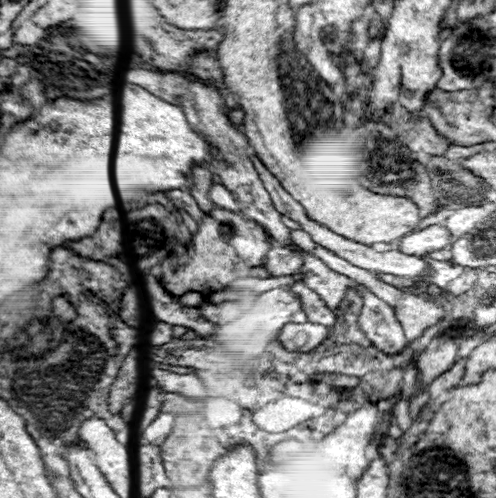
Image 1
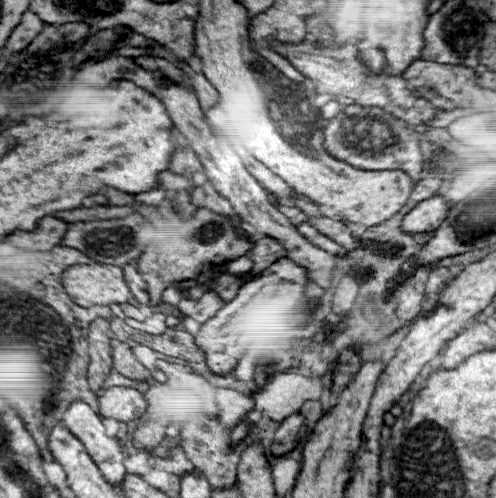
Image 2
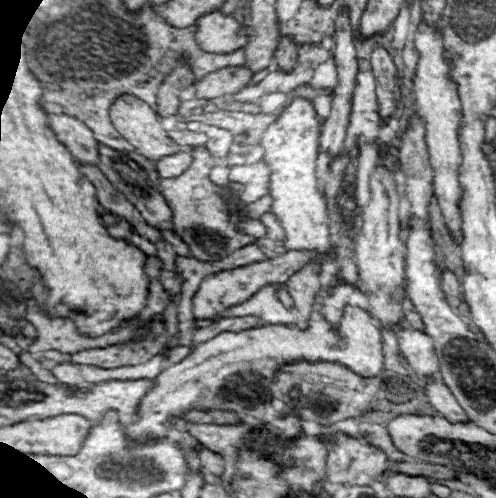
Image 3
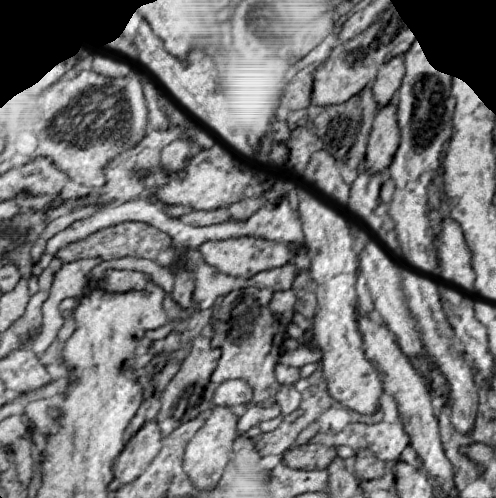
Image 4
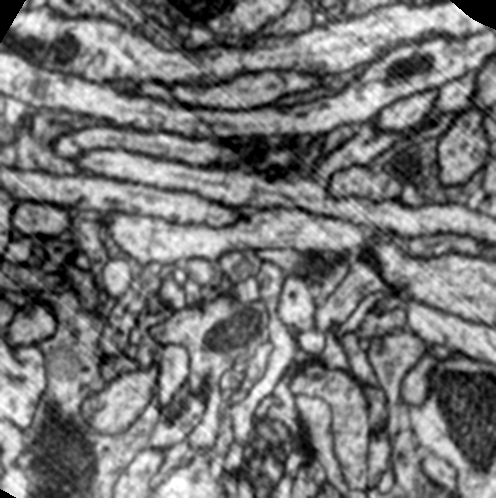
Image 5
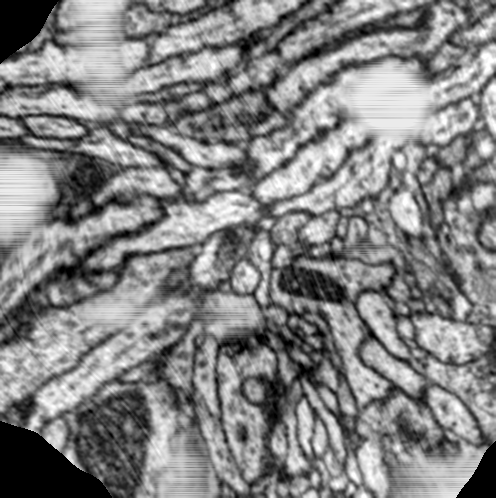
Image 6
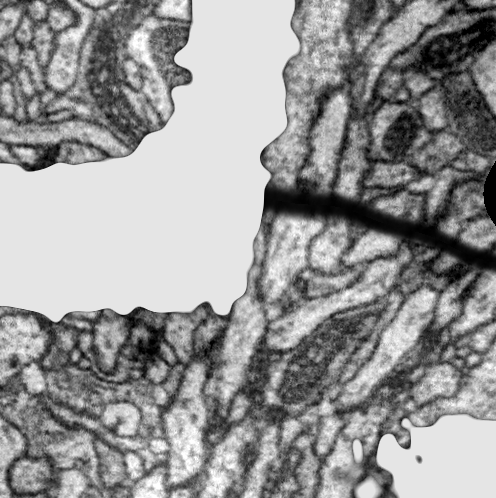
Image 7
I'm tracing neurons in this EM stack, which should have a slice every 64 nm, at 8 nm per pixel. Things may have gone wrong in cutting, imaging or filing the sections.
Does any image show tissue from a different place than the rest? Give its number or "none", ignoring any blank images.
none

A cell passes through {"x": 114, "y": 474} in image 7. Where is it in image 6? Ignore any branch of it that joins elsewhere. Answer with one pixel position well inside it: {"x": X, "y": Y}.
{"x": 436, "y": 193}

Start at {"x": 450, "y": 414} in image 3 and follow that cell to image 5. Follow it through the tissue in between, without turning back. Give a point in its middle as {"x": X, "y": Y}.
{"x": 454, "y": 95}

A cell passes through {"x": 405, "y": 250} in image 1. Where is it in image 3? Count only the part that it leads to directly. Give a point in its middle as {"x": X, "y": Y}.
{"x": 416, "y": 346}

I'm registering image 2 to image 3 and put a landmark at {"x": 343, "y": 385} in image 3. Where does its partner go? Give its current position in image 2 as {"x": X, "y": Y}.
{"x": 378, "y": 155}

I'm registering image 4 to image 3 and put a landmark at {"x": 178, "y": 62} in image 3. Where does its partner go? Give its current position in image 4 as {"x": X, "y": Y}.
{"x": 268, "y": 494}

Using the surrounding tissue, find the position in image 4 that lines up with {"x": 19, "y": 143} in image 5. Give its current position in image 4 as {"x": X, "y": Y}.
{"x": 487, "y": 475}

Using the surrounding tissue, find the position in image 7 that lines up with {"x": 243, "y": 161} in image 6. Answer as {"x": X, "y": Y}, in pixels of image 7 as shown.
{"x": 283, "y": 336}

